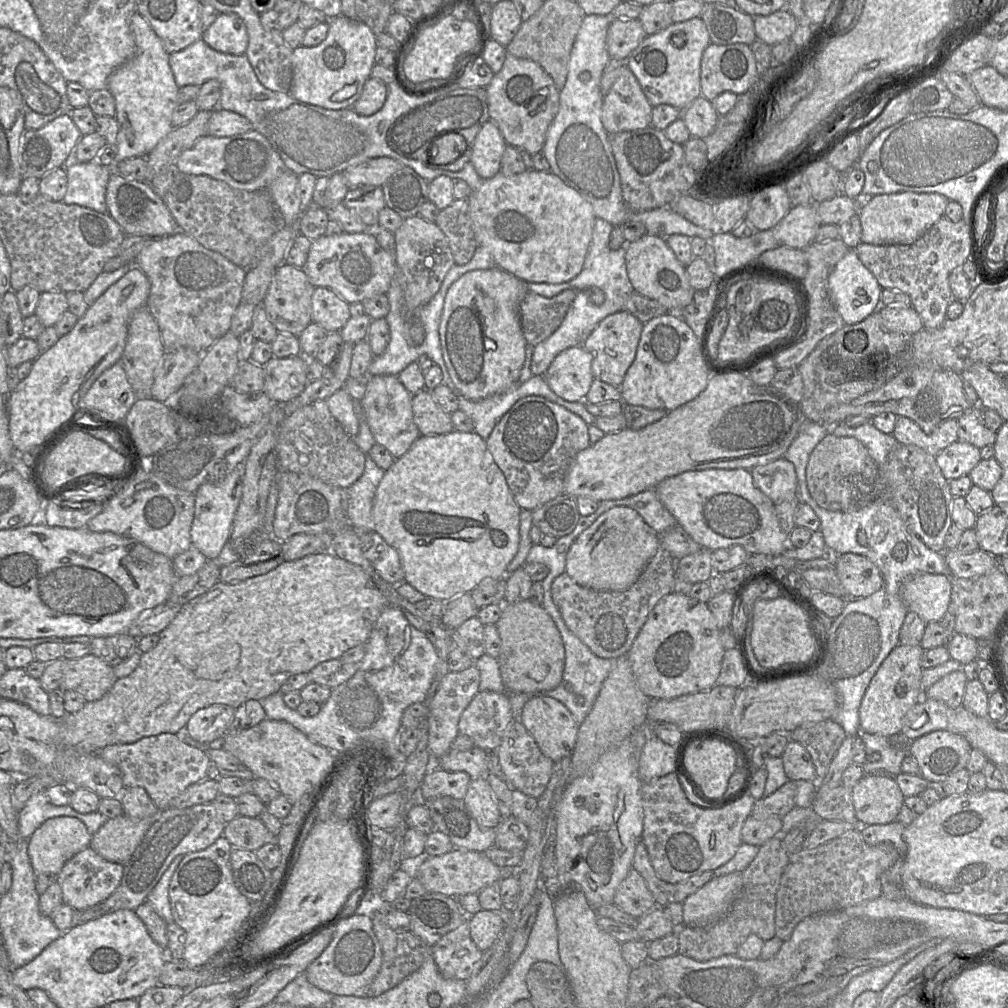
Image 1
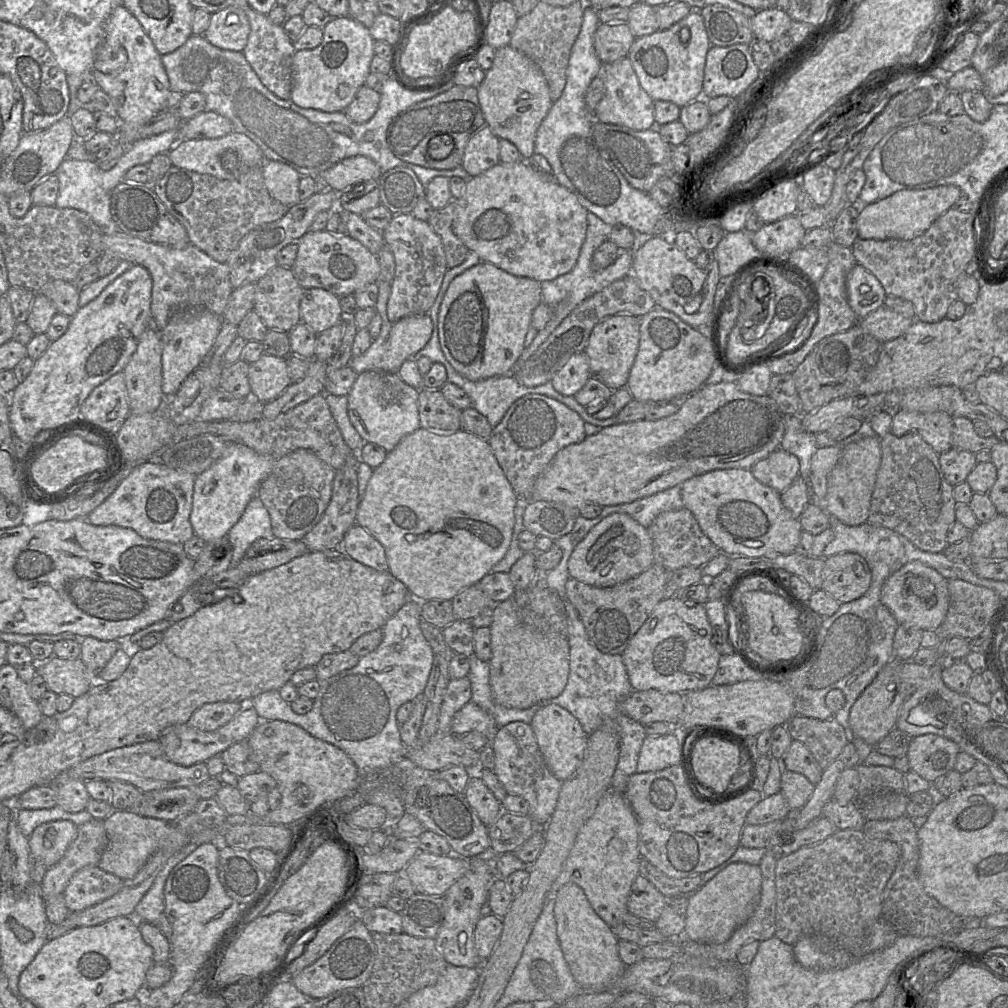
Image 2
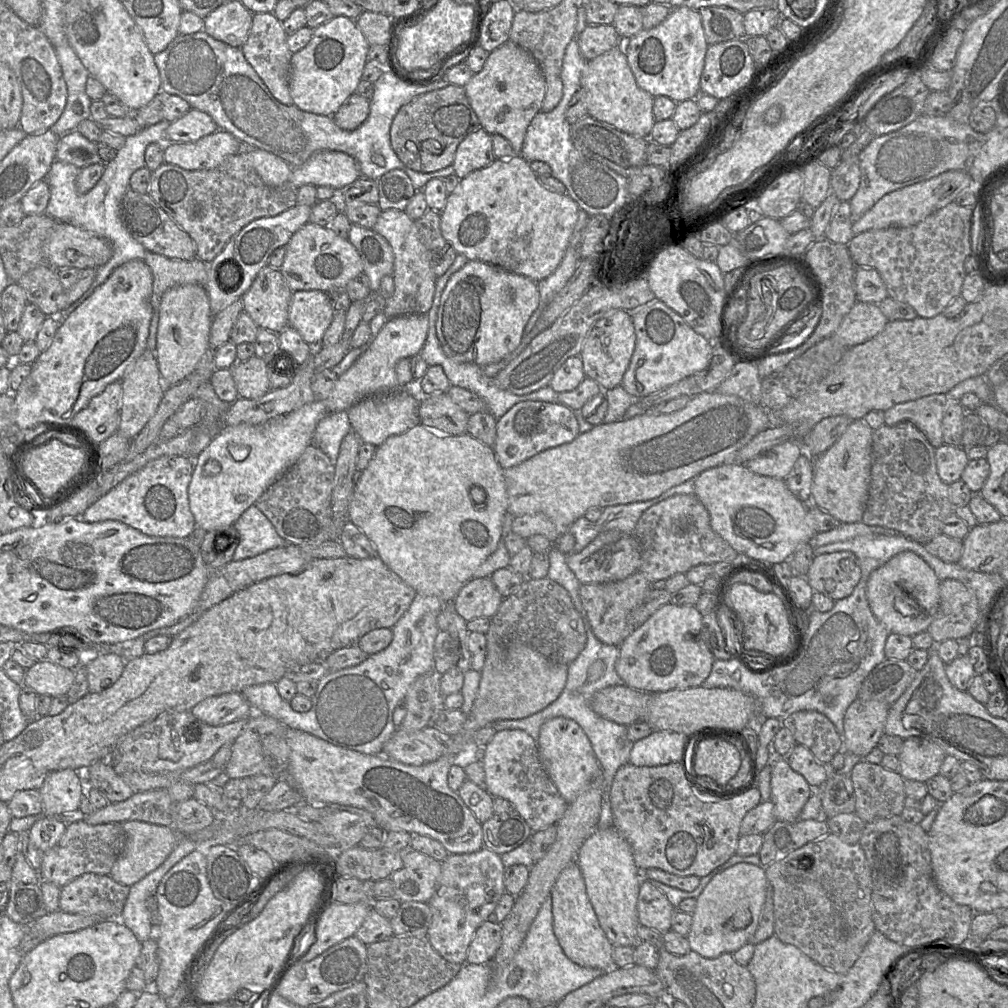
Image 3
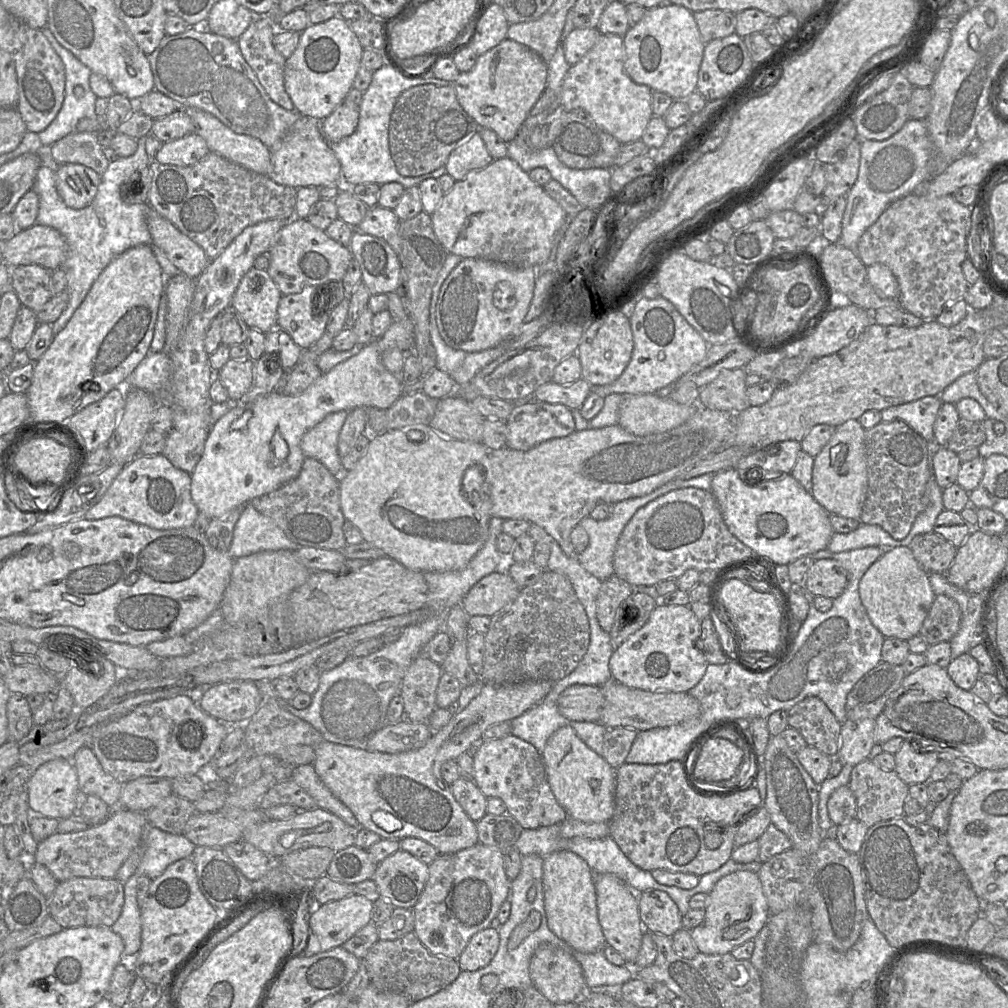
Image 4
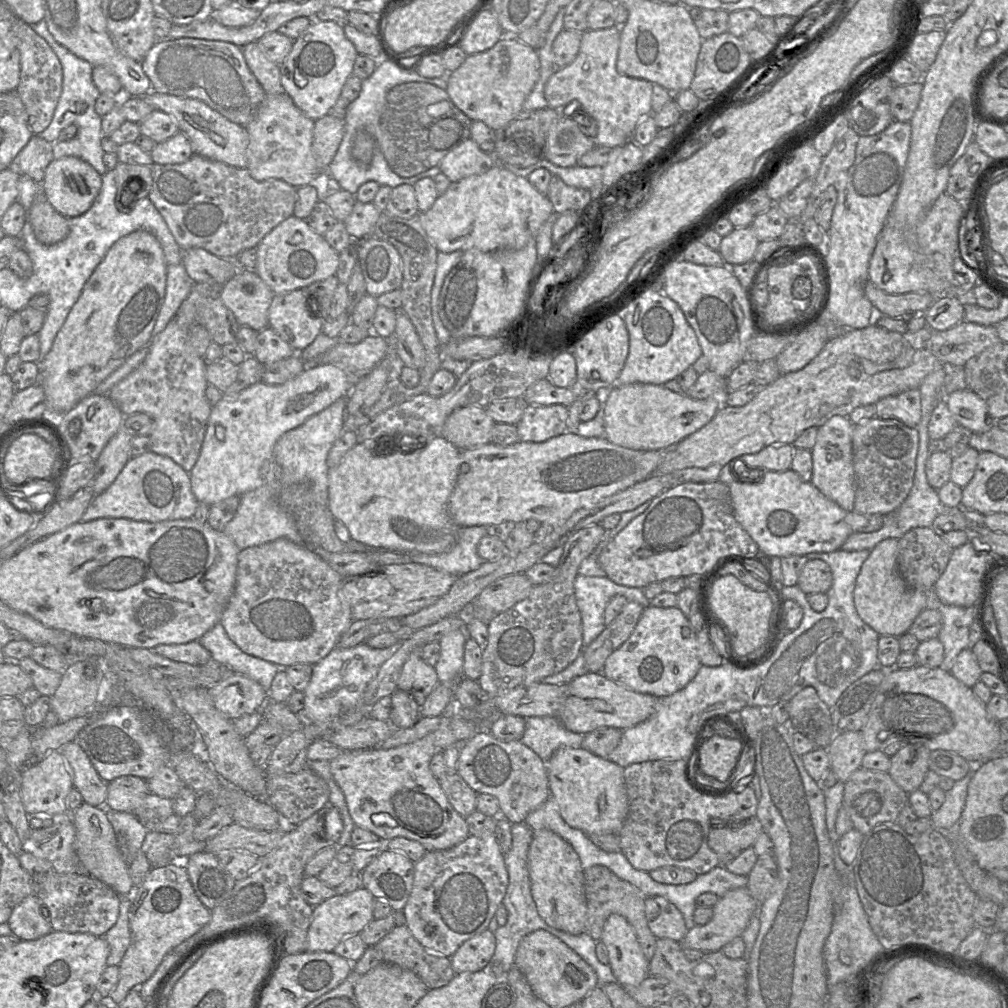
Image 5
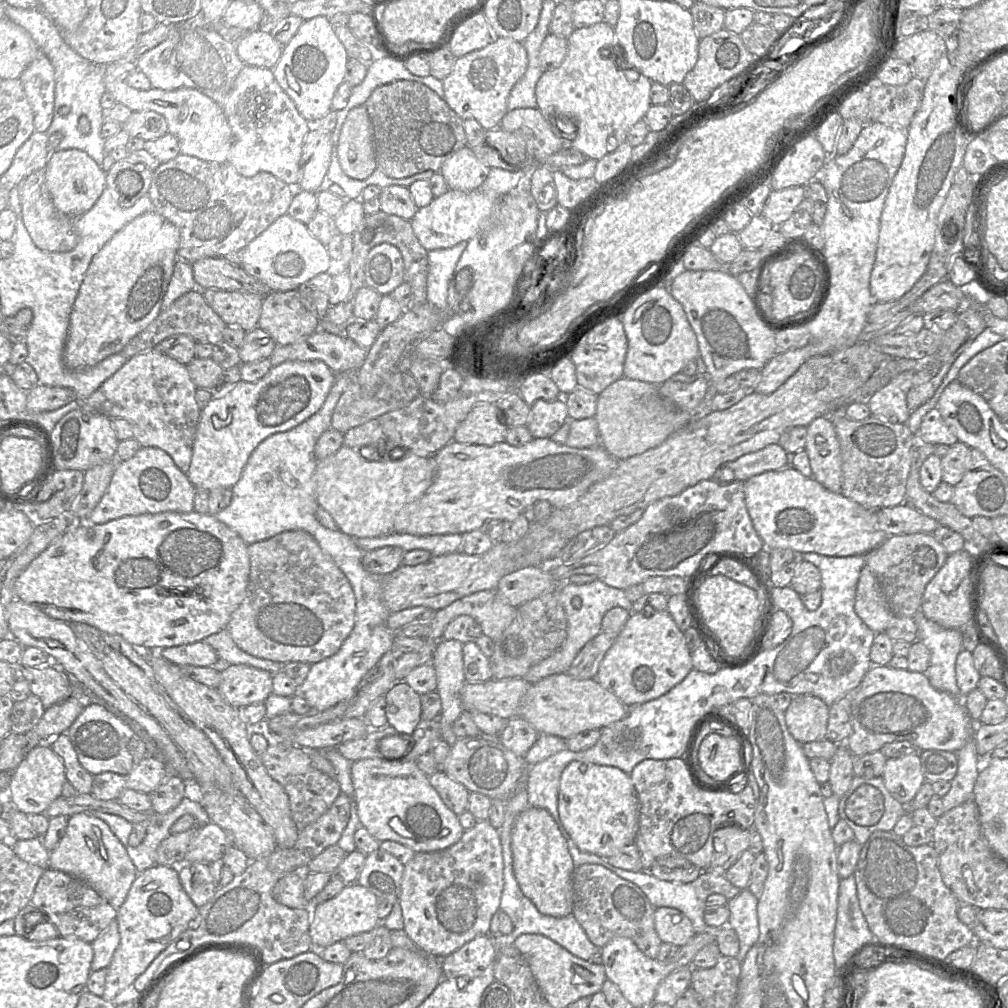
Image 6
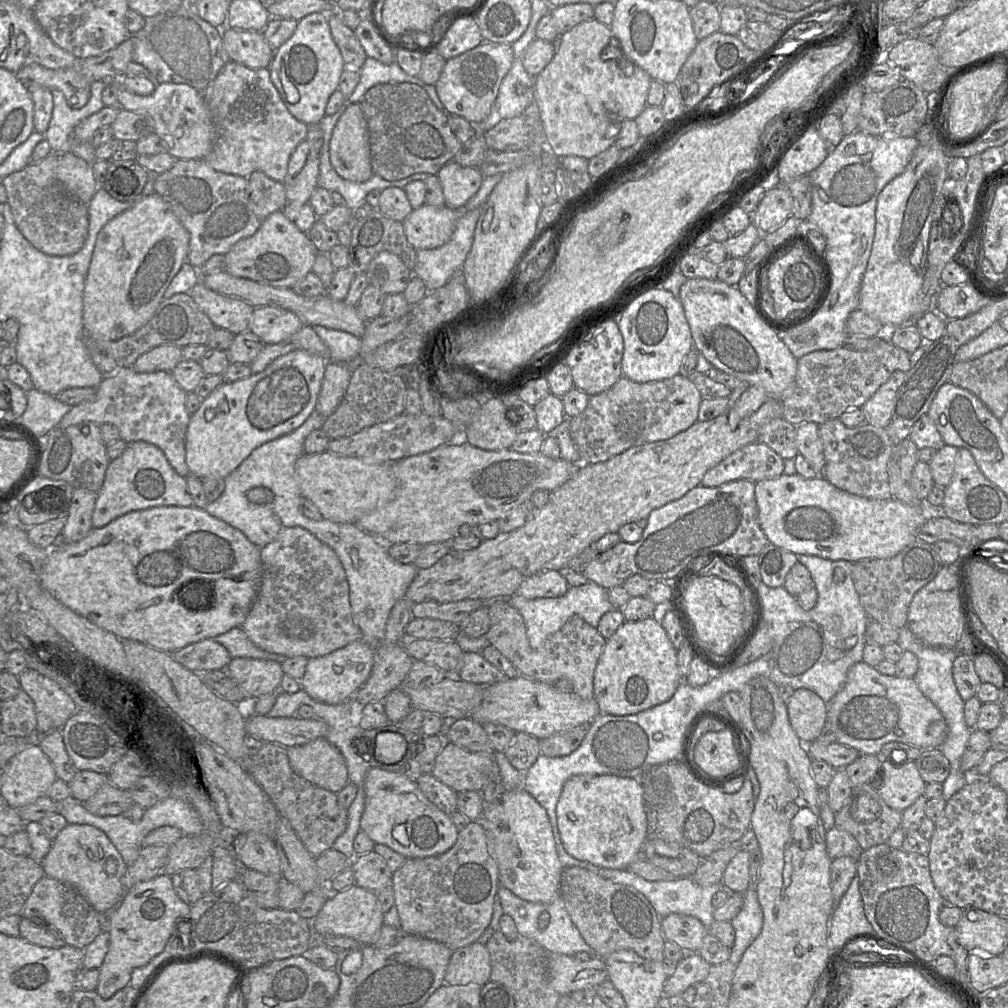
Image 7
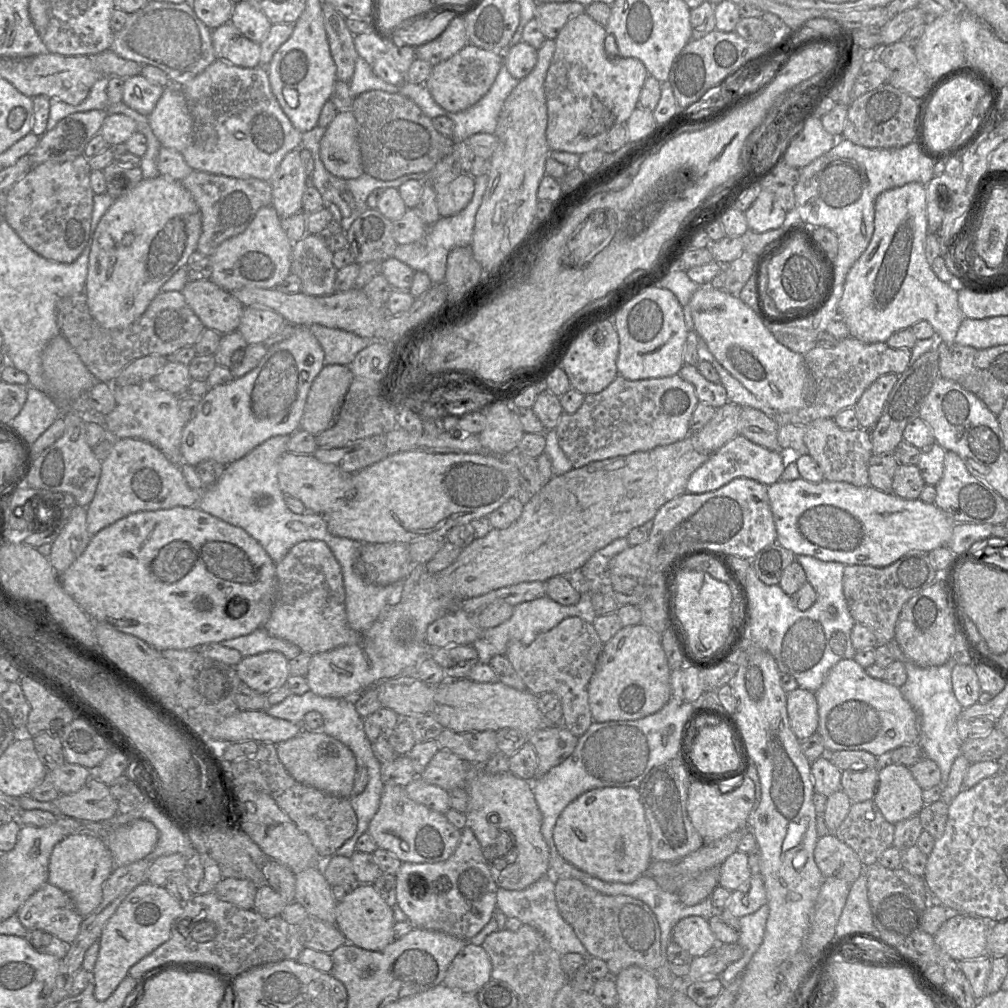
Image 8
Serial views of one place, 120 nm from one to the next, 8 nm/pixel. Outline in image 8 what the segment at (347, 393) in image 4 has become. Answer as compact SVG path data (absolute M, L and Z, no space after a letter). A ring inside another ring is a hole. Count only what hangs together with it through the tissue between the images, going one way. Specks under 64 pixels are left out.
M295 326L289 338L269 347L256 368L231 382L209 389L203 396L195 417L186 423L182 431L182 462L195 466L202 461L212 460L226 466L271 437L293 434L300 428L309 389L324 366L324 351L309 326Z

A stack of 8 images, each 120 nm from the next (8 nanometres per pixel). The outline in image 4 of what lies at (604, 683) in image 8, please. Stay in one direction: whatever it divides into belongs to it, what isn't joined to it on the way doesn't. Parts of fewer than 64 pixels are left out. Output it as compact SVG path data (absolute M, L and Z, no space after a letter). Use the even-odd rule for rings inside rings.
M658 603L648 621L614 650L609 660L612 678L630 688L687 693L699 683L709 664L695 645L700 624L690 605Z

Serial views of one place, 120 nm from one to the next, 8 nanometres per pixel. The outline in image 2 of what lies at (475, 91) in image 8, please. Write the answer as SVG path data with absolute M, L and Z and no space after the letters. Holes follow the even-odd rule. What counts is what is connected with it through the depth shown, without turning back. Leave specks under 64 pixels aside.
M510 45L495 50L493 64L477 87L486 125L499 139L513 143L522 160L534 154L536 132L553 105L547 81L539 66Z

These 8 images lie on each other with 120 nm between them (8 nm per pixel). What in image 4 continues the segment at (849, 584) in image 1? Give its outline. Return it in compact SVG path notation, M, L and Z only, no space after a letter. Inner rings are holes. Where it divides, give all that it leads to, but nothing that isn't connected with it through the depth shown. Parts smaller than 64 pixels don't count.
M815 560L804 577L805 591L812 596L835 599L840 596L849 581L848 571L837 560Z

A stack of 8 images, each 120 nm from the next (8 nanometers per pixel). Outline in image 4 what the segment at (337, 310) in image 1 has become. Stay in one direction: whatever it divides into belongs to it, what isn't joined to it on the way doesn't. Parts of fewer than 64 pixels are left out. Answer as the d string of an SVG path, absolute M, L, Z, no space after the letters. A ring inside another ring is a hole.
M317 286L304 287L301 292L282 295L280 298L278 309L277 309L277 327L285 331L292 340L304 351L312 346L316 341L320 339L323 333L326 331L326 325L329 320L329 313L326 311L318 310L317 304L322 305L319 300L319 294L317 294L318 299L315 301Z

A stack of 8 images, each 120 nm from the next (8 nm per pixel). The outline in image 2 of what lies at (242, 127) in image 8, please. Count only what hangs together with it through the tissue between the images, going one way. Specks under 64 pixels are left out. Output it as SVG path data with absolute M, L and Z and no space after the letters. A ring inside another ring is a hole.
M353 156L339 161L316 179L324 180L329 188L337 192L344 192L365 181L378 181L381 174L377 163L369 157Z

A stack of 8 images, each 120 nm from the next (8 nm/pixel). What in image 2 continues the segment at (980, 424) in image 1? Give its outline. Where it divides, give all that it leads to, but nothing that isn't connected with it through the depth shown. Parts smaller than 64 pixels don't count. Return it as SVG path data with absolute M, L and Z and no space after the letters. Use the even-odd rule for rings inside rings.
M964 416L952 417L952 446L976 453L982 449L989 449L999 440L995 435L989 437L979 436L971 419Z

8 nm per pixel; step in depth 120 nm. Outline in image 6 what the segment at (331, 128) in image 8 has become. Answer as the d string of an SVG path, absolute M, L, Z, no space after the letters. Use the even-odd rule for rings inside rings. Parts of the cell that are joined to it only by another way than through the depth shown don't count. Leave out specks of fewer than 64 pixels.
M365 104L349 111L340 131L337 155L341 169L351 178L364 180L376 169L373 125Z

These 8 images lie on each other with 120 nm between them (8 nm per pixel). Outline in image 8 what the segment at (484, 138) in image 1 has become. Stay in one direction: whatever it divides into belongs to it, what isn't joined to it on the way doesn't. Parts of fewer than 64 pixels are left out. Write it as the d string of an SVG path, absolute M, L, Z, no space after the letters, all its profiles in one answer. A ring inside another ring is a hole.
M458 174L446 184L431 183L436 191L436 203L440 217L459 213L471 201L474 194L474 177Z

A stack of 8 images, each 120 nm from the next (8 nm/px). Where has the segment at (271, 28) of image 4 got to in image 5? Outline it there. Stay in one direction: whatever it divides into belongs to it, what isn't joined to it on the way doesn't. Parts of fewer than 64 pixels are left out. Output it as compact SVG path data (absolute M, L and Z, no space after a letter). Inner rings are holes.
M257 41L245 45L244 59L266 94L282 94L280 66L266 58Z

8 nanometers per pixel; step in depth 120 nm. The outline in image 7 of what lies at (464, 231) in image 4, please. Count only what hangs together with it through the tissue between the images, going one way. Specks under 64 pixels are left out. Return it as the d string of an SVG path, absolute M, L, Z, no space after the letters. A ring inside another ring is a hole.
M424 203L402 221L408 242L416 249L433 249L451 238L462 209Z

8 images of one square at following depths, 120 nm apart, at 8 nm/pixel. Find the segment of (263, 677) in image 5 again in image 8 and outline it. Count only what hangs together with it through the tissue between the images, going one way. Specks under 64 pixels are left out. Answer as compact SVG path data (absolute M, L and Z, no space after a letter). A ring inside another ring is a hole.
M259 628L245 636L222 641L219 644L223 647L238 651L242 657L276 651L282 653L288 660L292 660L302 653L297 645L271 636L263 628Z

